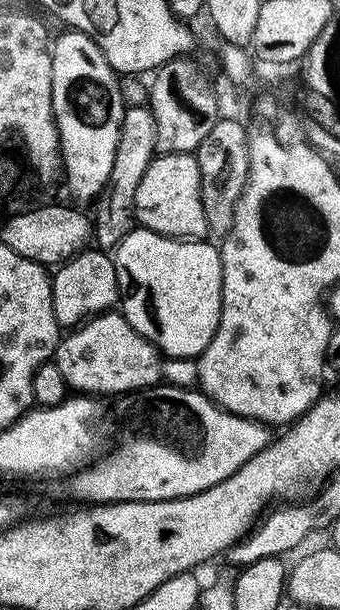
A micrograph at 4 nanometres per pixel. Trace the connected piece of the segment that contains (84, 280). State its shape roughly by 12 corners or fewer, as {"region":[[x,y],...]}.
{"region":[[86,249],[52,272],[57,324],[119,303],[113,255]]}

